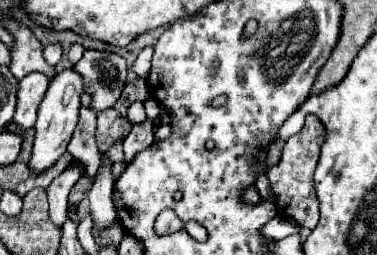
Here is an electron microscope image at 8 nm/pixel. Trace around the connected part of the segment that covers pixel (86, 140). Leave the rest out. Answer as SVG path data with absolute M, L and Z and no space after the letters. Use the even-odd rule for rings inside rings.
M82 106L78 126L68 144L68 152L76 162L80 162L80 166L84 168L84 174L90 178L96 174L98 162L100 162L100 150L94 140L94 130L96 130L96 114Z

